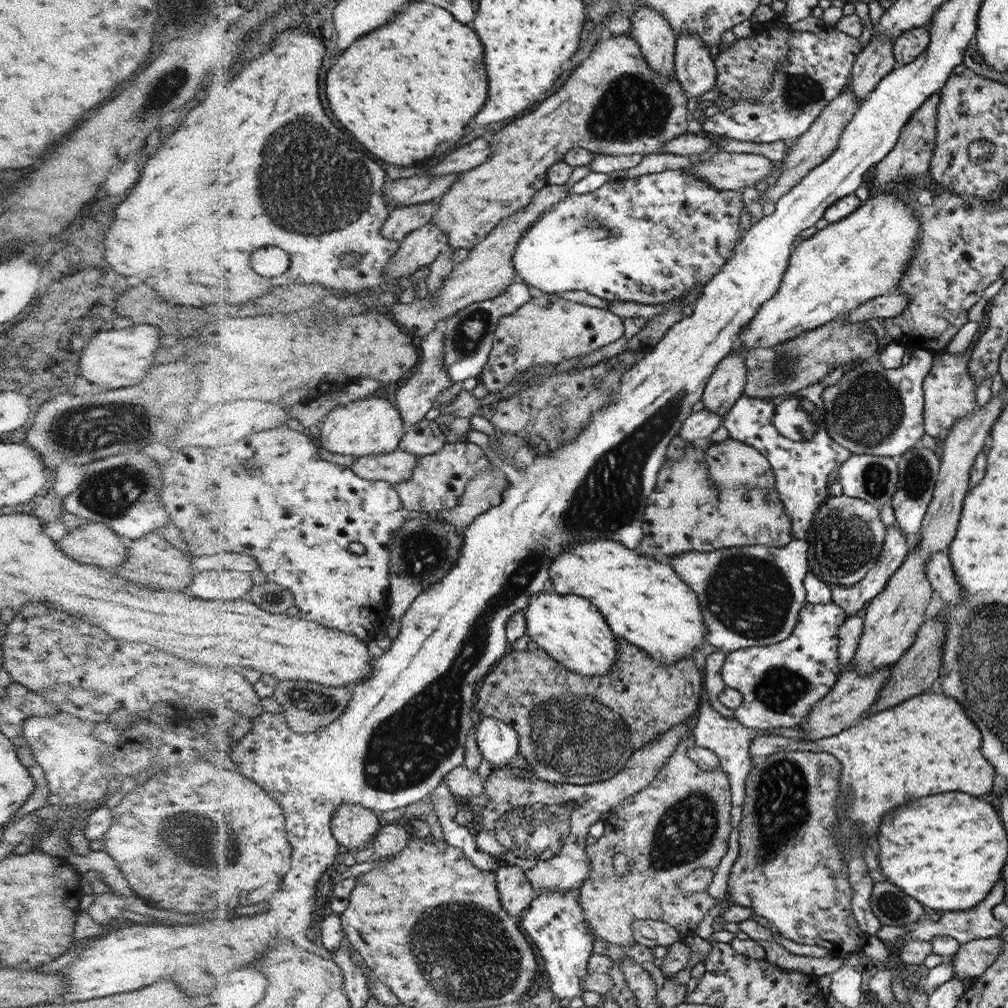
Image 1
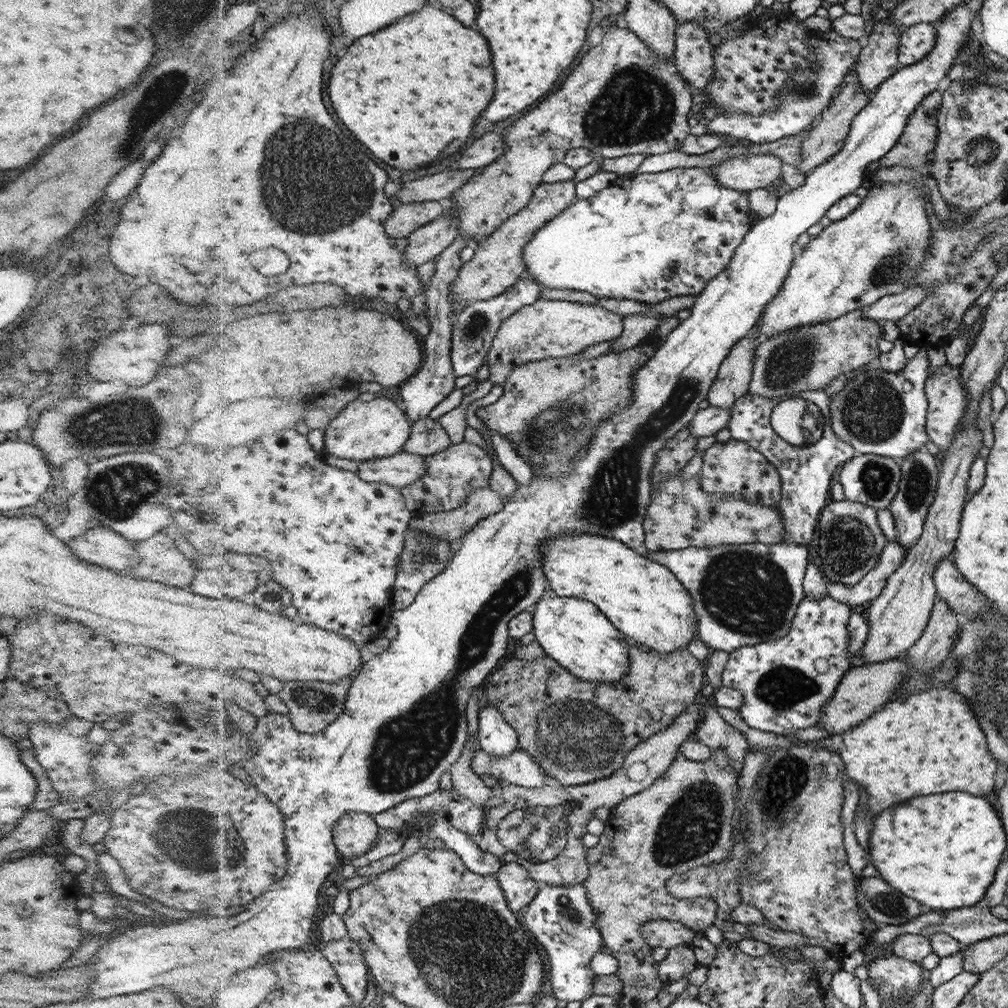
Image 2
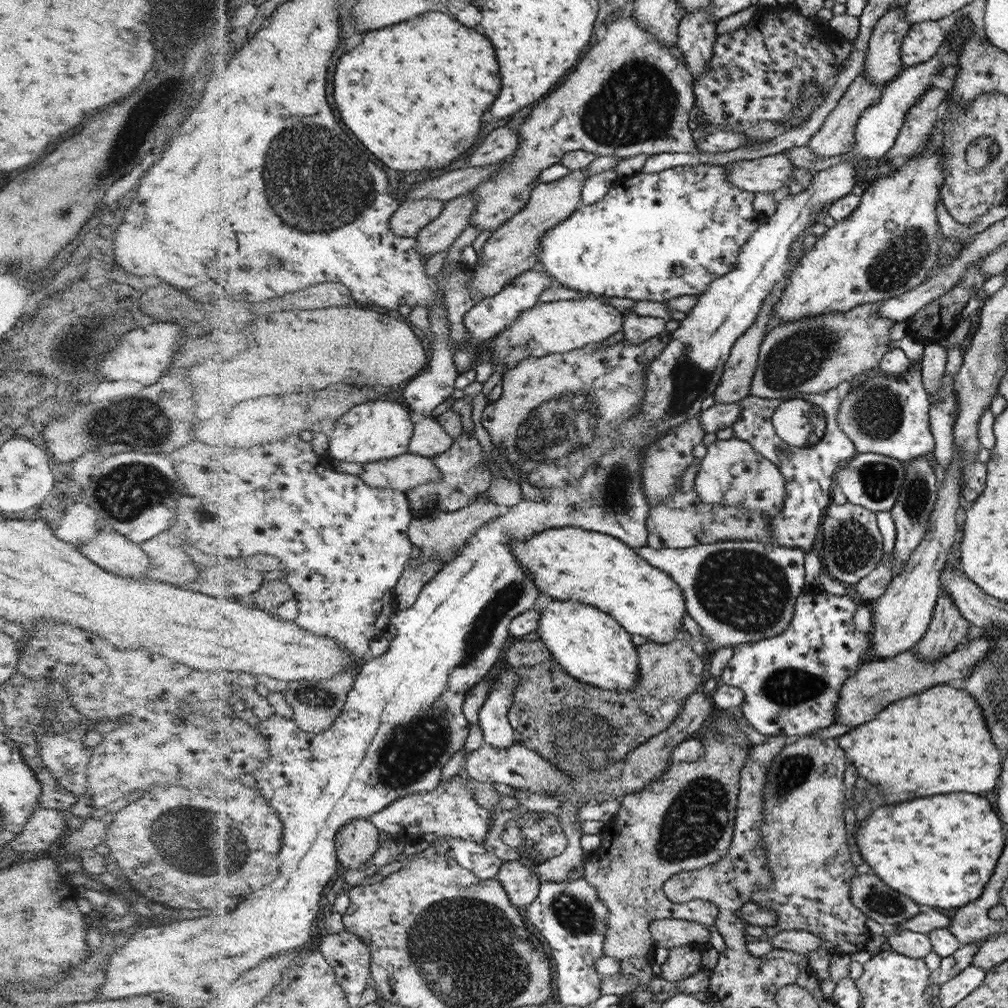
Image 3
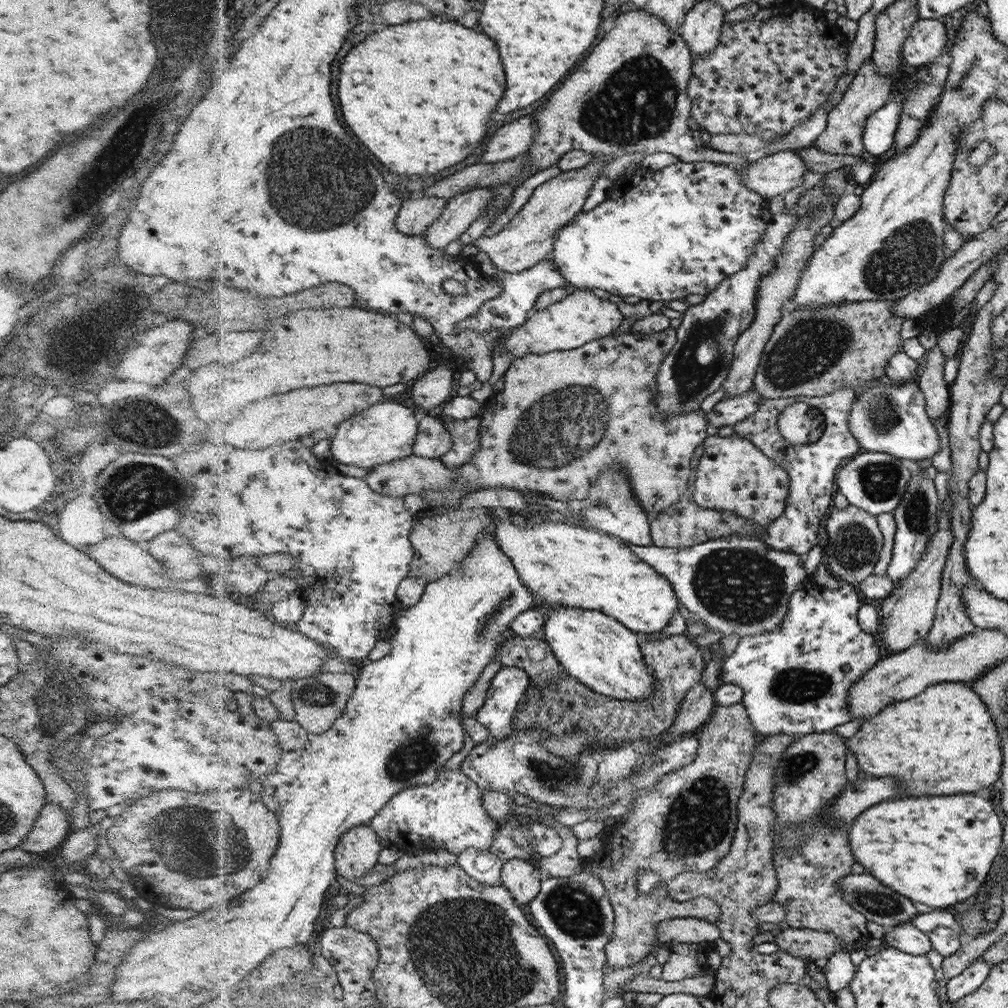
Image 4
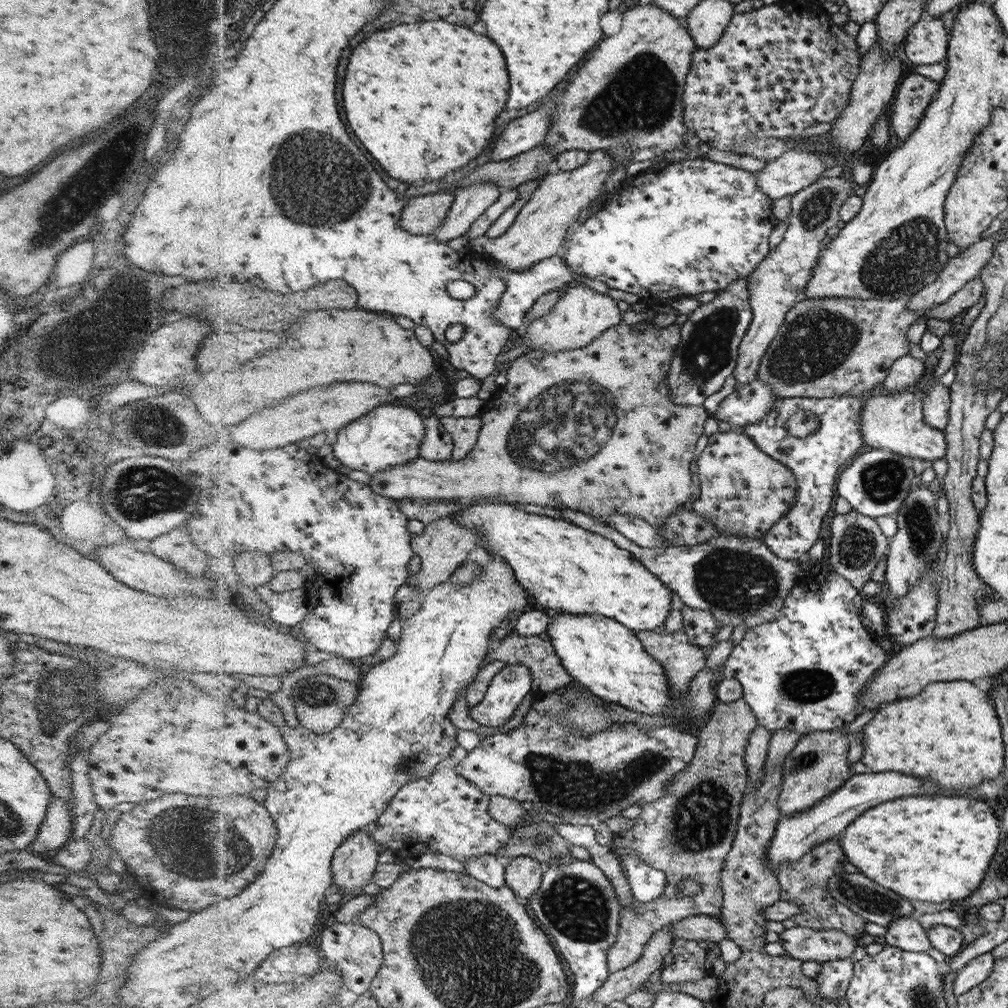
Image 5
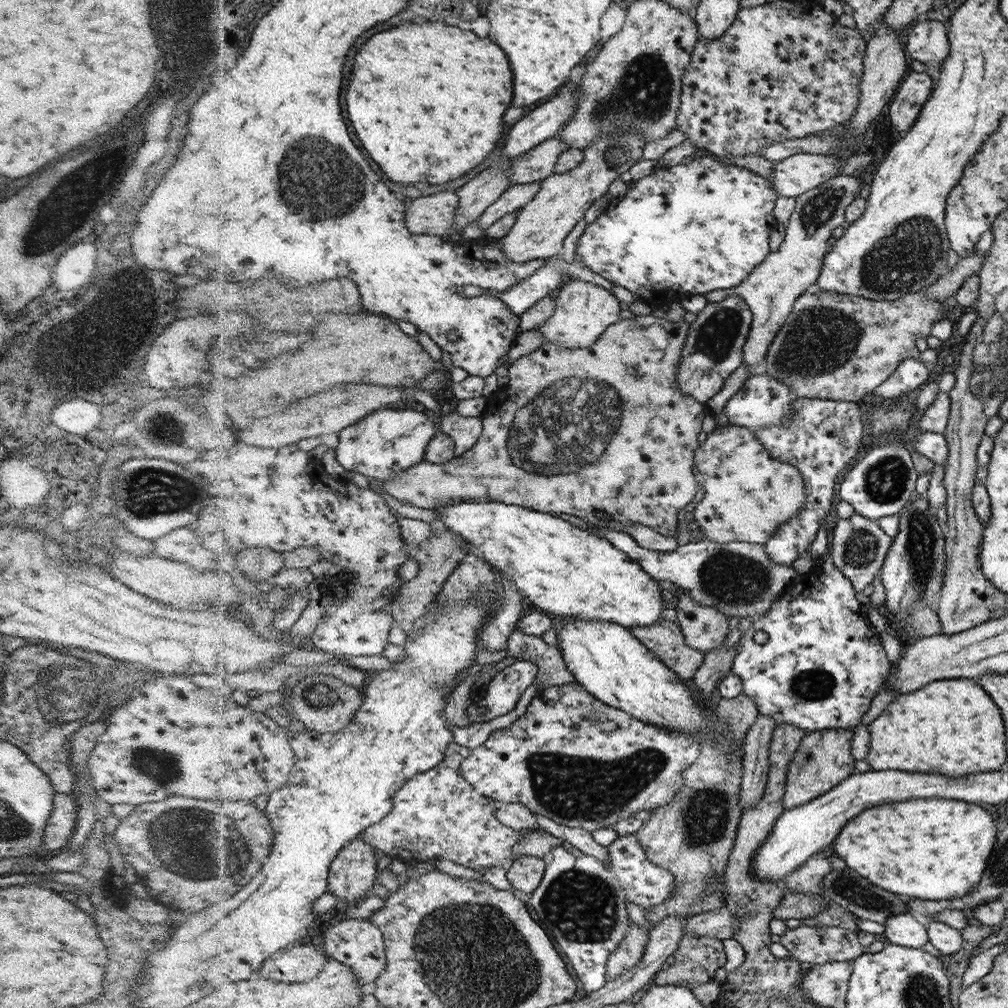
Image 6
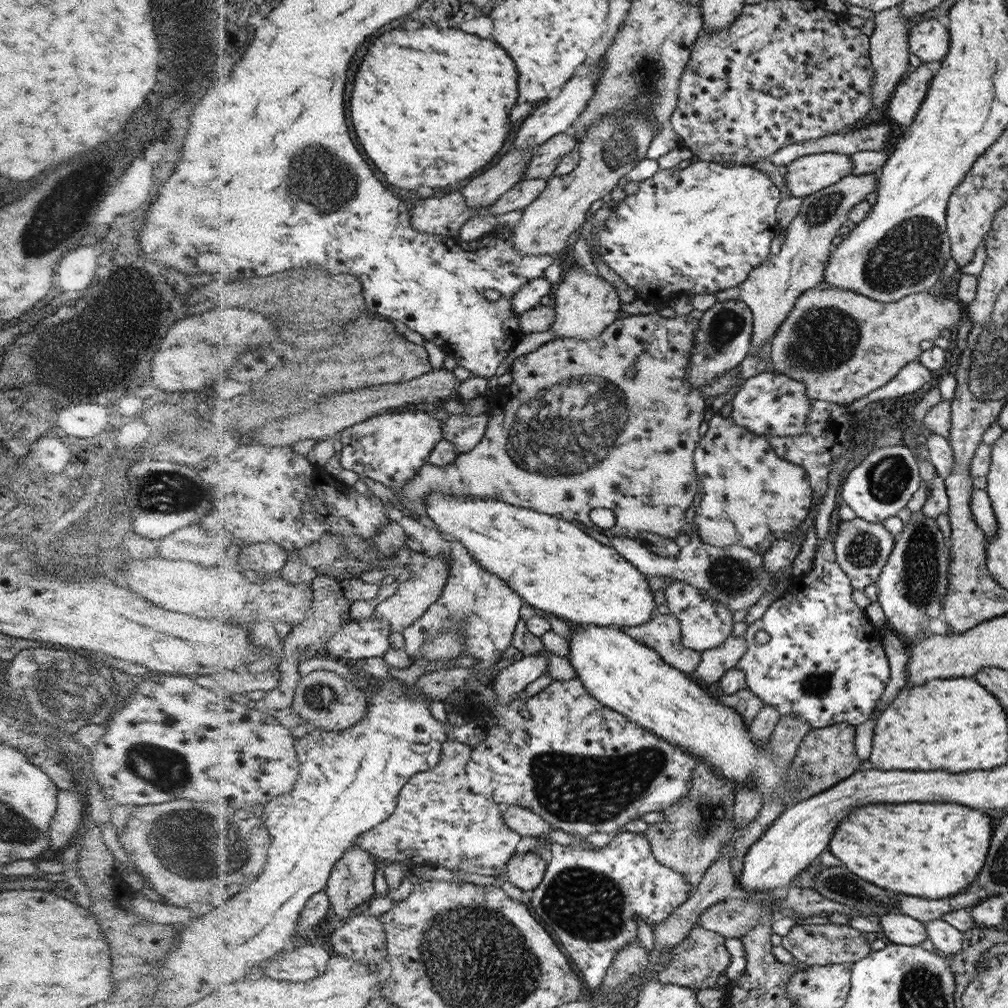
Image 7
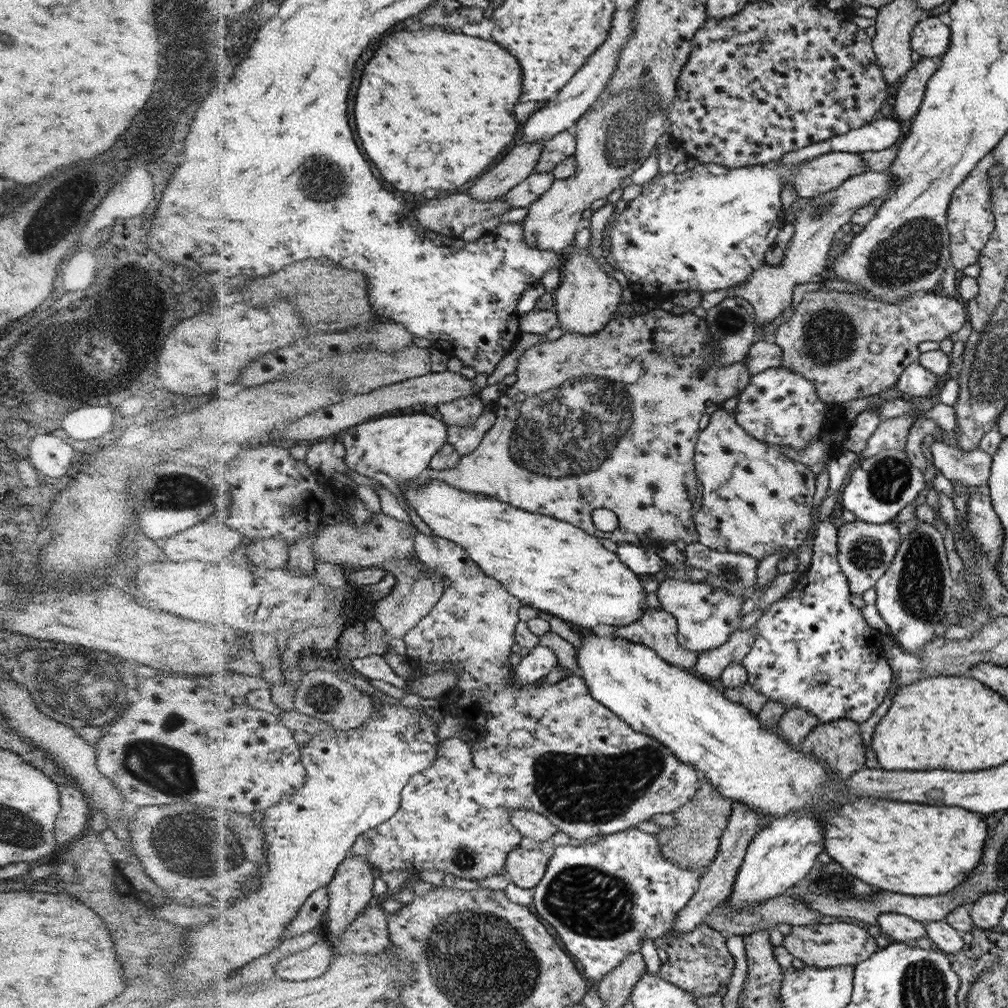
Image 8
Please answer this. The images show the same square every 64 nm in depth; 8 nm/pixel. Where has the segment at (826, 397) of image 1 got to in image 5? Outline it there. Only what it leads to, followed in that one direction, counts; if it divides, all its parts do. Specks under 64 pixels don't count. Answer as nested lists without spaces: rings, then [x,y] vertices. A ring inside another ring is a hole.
[[[880,387],[880,394],[865,395],[862,399],[859,434],[866,446],[874,450],[884,448],[912,459],[933,461],[948,455],[946,434],[924,421],[923,399],[920,393],[912,393],[909,388],[898,393],[888,393]]]

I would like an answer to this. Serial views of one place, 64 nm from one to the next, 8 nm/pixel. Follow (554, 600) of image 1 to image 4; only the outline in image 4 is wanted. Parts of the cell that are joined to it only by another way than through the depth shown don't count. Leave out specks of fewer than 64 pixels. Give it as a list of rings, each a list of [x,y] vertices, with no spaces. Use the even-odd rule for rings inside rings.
[[[558,605],[544,621],[544,638],[565,672],[592,690],[607,697],[650,702],[654,691],[654,672],[648,668],[636,634],[606,613]]]

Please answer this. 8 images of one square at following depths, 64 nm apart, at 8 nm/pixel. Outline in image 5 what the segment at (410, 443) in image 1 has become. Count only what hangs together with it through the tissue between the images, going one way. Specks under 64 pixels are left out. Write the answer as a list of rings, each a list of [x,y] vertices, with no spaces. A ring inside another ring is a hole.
[[[428,416],[426,424],[428,424],[428,428],[420,457],[433,461],[453,460],[455,441],[443,423],[443,419],[437,416]]]

